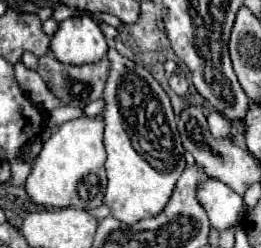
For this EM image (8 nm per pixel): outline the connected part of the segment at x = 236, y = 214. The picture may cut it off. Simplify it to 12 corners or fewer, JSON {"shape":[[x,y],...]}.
{"shape":[[204,181],[198,199],[214,229],[242,223],[244,199],[222,181]]}

